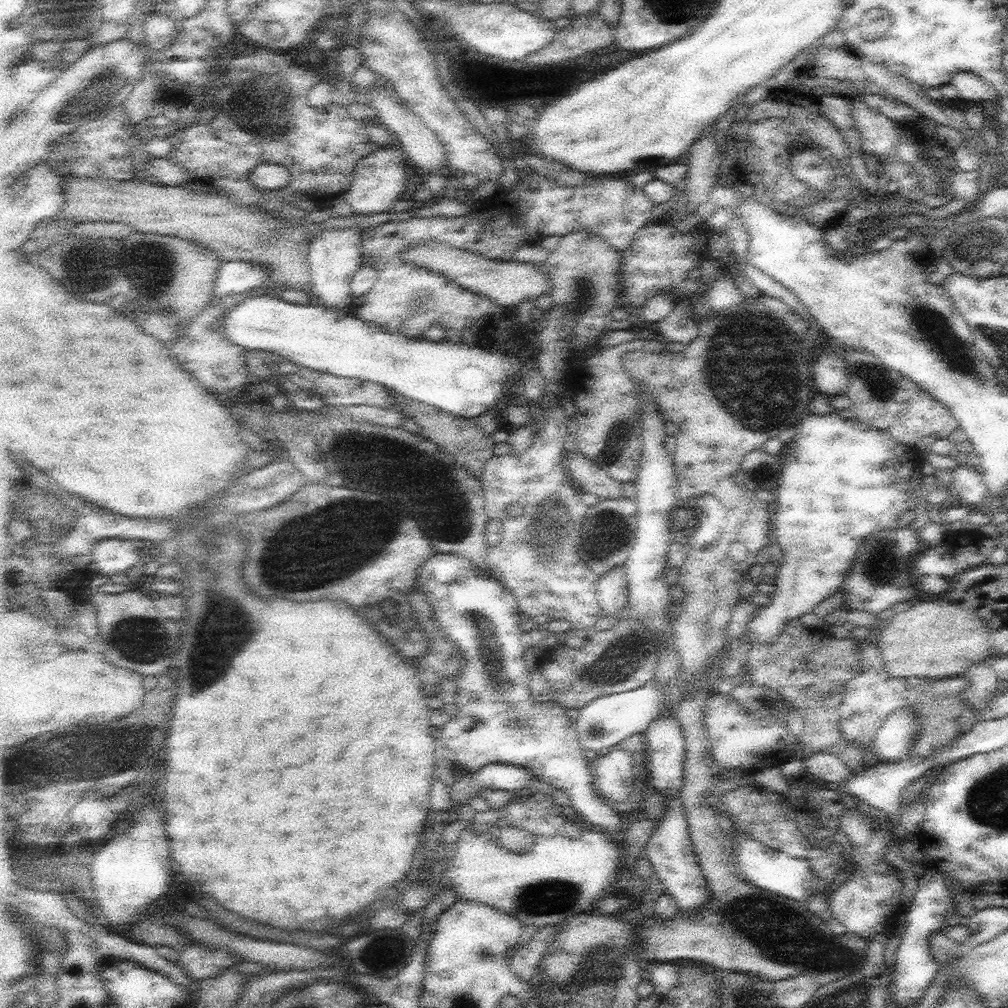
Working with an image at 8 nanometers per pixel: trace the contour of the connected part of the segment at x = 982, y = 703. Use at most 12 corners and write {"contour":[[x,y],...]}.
{"contour":[[986,659],[971,666],[970,687],[962,698],[984,711],[996,695],[998,680]]}

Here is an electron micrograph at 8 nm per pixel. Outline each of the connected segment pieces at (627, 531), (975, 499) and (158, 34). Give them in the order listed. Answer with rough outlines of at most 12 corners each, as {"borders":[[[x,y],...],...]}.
{"borders":[[[634,497],[600,499],[576,544],[603,577],[624,565],[637,537]],[[962,459],[952,489],[964,505],[988,500],[982,473]],[[156,11],[143,24],[151,52],[168,48],[176,35],[176,20]]]}

